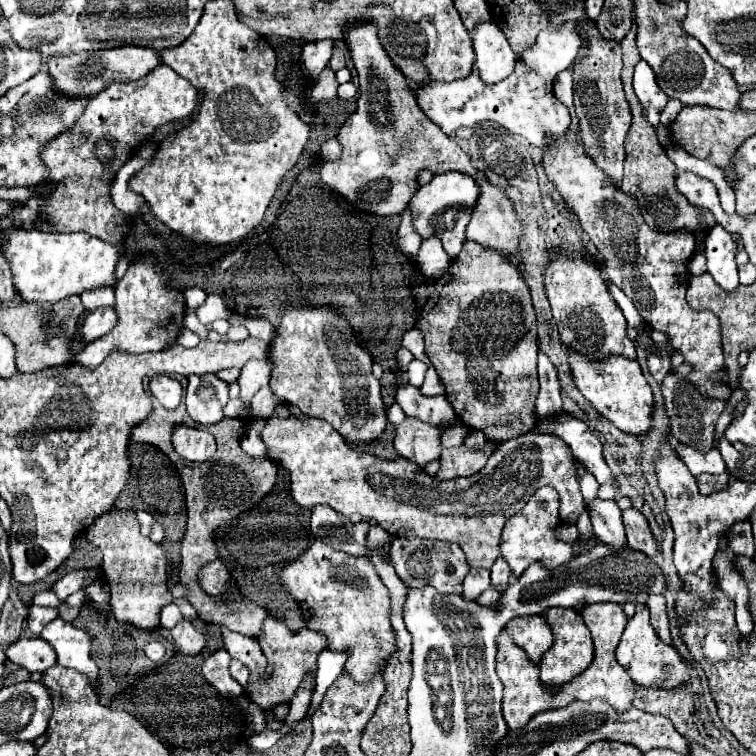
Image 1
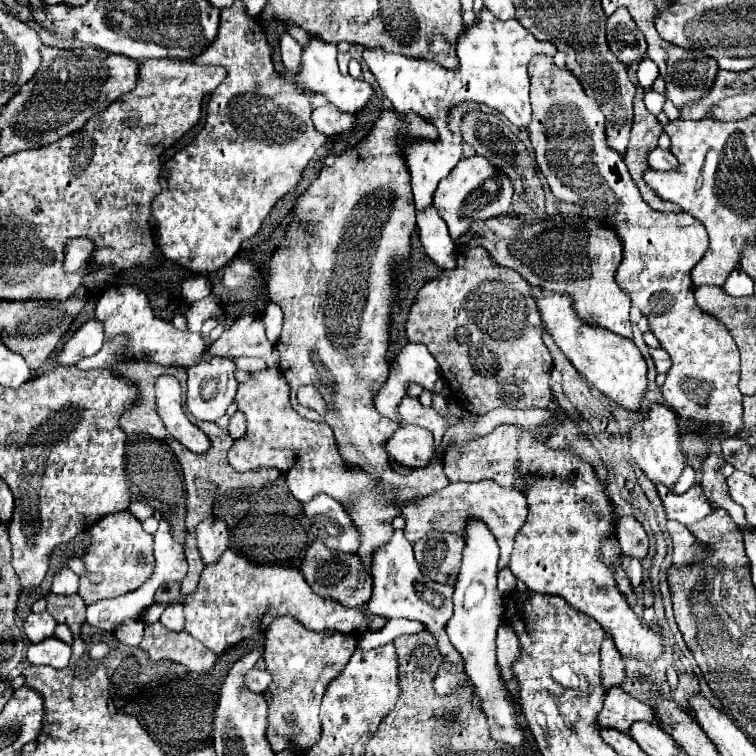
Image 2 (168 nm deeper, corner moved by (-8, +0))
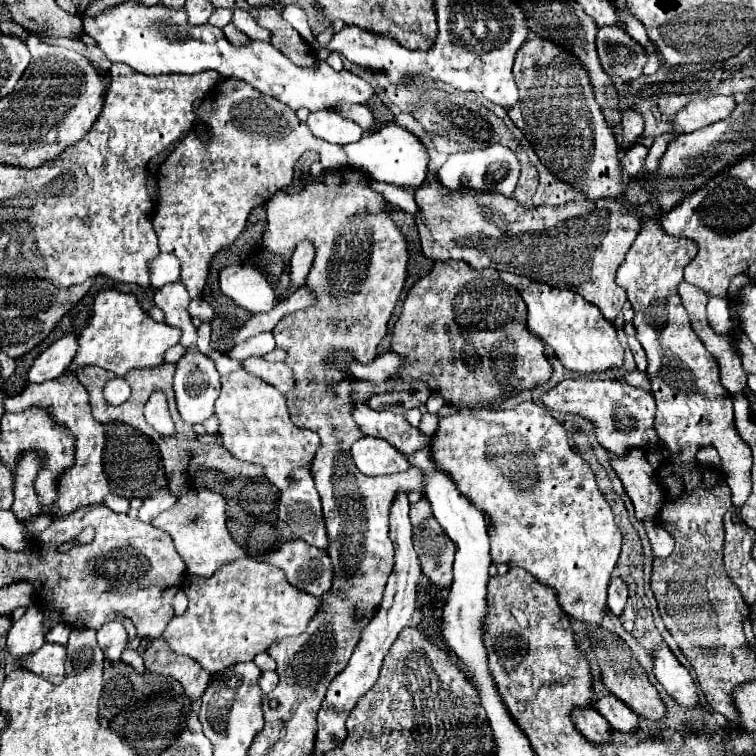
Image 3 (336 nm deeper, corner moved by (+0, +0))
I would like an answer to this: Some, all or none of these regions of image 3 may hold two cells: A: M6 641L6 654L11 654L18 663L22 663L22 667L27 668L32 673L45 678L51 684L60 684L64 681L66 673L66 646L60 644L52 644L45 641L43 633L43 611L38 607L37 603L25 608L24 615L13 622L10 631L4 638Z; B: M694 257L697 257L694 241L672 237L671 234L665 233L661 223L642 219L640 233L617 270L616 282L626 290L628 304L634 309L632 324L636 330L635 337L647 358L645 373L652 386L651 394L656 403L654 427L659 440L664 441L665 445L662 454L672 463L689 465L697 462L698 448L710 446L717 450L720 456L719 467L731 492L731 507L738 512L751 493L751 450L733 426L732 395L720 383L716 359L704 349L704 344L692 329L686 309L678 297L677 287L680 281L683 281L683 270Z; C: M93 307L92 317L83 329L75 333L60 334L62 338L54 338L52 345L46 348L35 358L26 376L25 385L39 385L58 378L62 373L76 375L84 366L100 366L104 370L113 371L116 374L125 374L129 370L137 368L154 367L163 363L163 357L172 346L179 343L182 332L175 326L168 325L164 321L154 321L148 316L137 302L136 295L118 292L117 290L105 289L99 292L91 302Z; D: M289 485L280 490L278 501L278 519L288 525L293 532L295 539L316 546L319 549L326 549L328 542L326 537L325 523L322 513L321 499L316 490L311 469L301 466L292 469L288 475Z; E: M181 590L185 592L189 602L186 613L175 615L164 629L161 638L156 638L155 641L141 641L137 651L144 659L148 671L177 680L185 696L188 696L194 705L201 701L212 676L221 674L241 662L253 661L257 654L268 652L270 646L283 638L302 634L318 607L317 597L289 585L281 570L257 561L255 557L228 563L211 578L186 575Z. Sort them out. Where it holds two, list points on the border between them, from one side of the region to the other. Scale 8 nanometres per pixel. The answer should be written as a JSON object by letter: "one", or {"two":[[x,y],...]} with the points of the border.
{"A":{"two":[[45,641],[35,652],[31,653],[21,662]]},"B":"one","C":{"two":[[77,332],[76,351],[65,368],[65,372]]},"D":"one","E":{"two":[[162,637],[163,641],[174,652],[190,657],[212,675]]}}

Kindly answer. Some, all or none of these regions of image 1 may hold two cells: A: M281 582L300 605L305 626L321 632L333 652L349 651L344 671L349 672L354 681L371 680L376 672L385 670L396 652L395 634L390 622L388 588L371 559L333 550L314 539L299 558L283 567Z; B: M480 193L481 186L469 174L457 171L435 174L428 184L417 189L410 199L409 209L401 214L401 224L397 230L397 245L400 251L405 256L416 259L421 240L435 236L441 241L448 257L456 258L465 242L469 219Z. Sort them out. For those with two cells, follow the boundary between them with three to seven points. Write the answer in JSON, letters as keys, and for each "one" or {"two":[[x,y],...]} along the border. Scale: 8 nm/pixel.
{"A":"one","B":{"two":[[409,208],[412,224],[423,238]]}}

